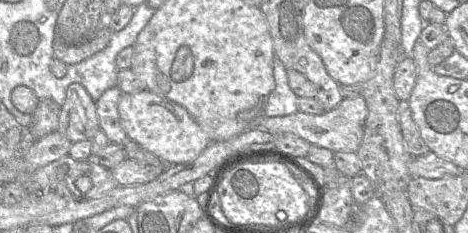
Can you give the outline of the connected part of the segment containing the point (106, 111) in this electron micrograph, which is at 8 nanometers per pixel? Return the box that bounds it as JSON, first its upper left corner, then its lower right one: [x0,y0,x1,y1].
[97,86,130,147]

